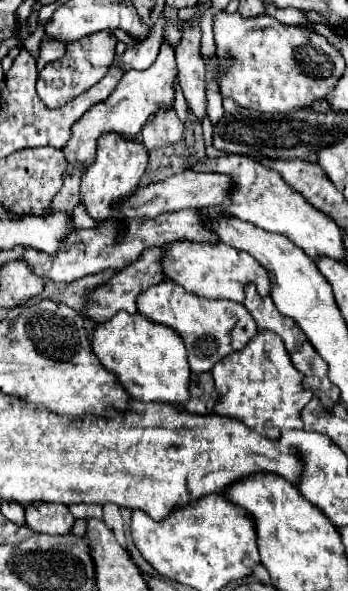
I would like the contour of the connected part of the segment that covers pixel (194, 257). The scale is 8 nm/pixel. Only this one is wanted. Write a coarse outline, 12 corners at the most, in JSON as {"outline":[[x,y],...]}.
{"outline":[[223,242],[163,248],[165,278],[203,298],[269,296],[265,268]]}

